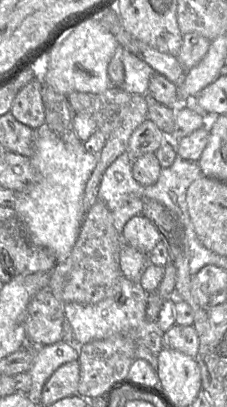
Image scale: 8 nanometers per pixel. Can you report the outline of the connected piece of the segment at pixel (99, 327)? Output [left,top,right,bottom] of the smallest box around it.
[64,264,164,372]

